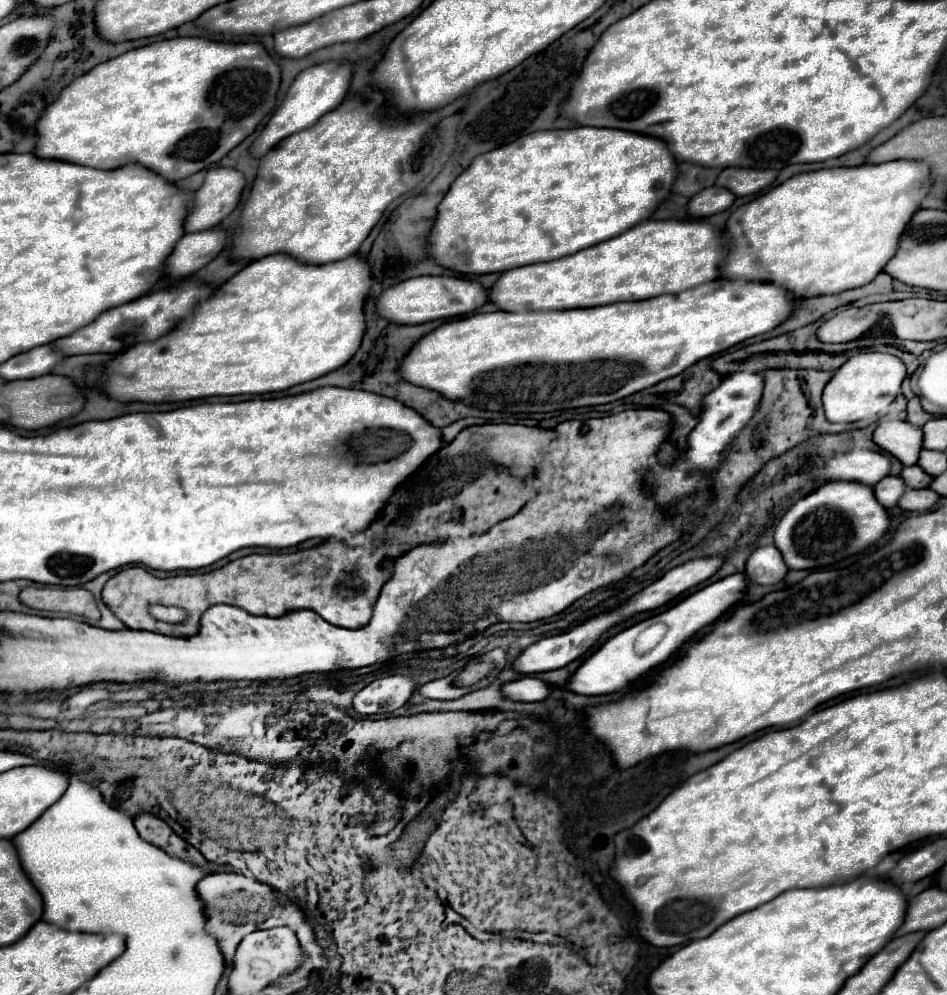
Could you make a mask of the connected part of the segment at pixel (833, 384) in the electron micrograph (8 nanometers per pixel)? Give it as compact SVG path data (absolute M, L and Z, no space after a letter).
M861 352L857 356L851 356L833 374L833 378L823 390L823 406L827 420L847 424L879 414L901 392L903 378L905 378L905 364L897 356L879 352Z

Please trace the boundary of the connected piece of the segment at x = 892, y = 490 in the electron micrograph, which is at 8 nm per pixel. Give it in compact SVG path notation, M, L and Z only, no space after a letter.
M887 476L879 484L875 484L873 490L875 490L879 504L883 504L885 508L893 508L893 506L897 506L899 496L903 496L907 486L903 484L903 480L899 476Z

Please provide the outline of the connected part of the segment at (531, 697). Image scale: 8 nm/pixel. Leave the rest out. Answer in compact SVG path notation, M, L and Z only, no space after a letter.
M523 676L503 686L503 694L509 700L519 700L519 702L541 702L549 696L549 692L551 692L551 684L535 676Z

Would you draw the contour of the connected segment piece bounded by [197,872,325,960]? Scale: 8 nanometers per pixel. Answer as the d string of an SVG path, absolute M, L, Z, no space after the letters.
M213 872L213 874L207 874L197 884L197 892L205 900L205 912L209 916L207 930L217 938L227 960L235 956L235 948L239 946L239 940L243 940L243 936L265 928L277 928L277 926L289 926L291 930L295 930L305 952L325 954L325 948L317 944L317 934L305 910L299 904L291 902L287 894L283 894L281 890L265 882L247 878L237 872Z

